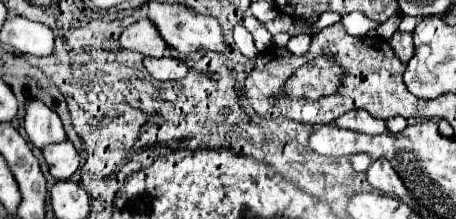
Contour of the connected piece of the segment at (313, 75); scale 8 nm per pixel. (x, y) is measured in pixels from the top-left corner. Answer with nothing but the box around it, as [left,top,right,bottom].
[285,56,339,98]

